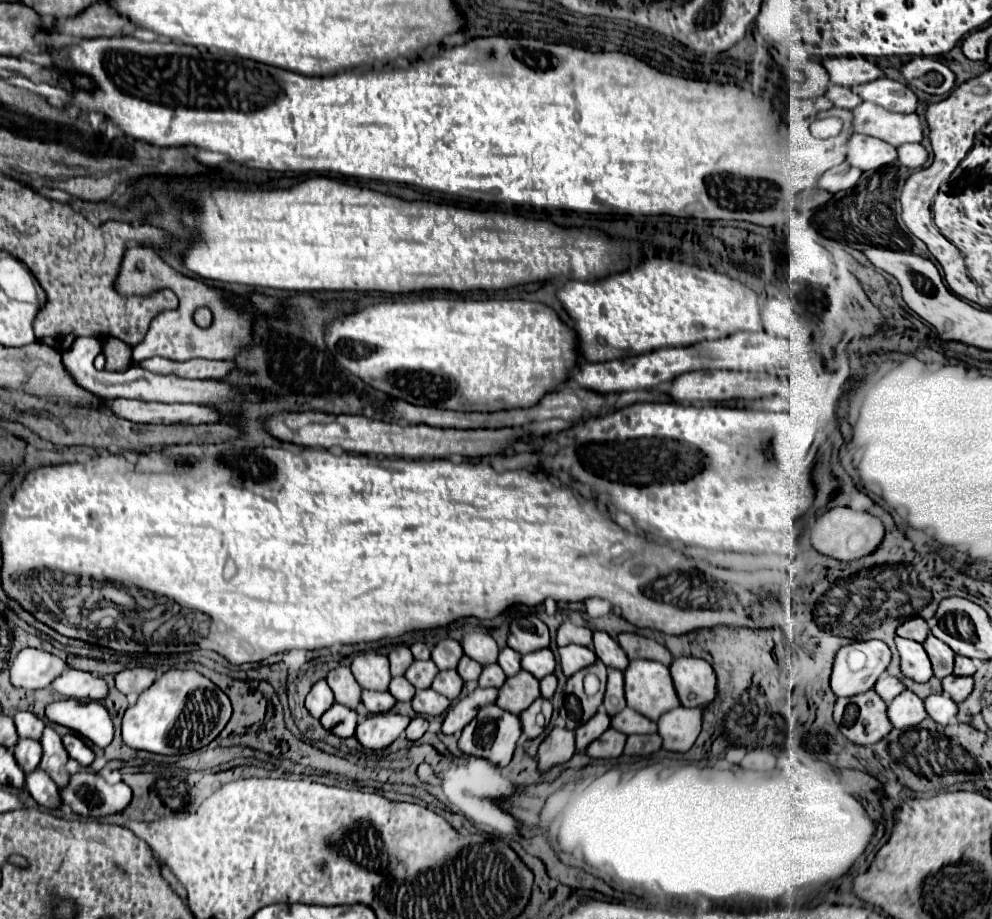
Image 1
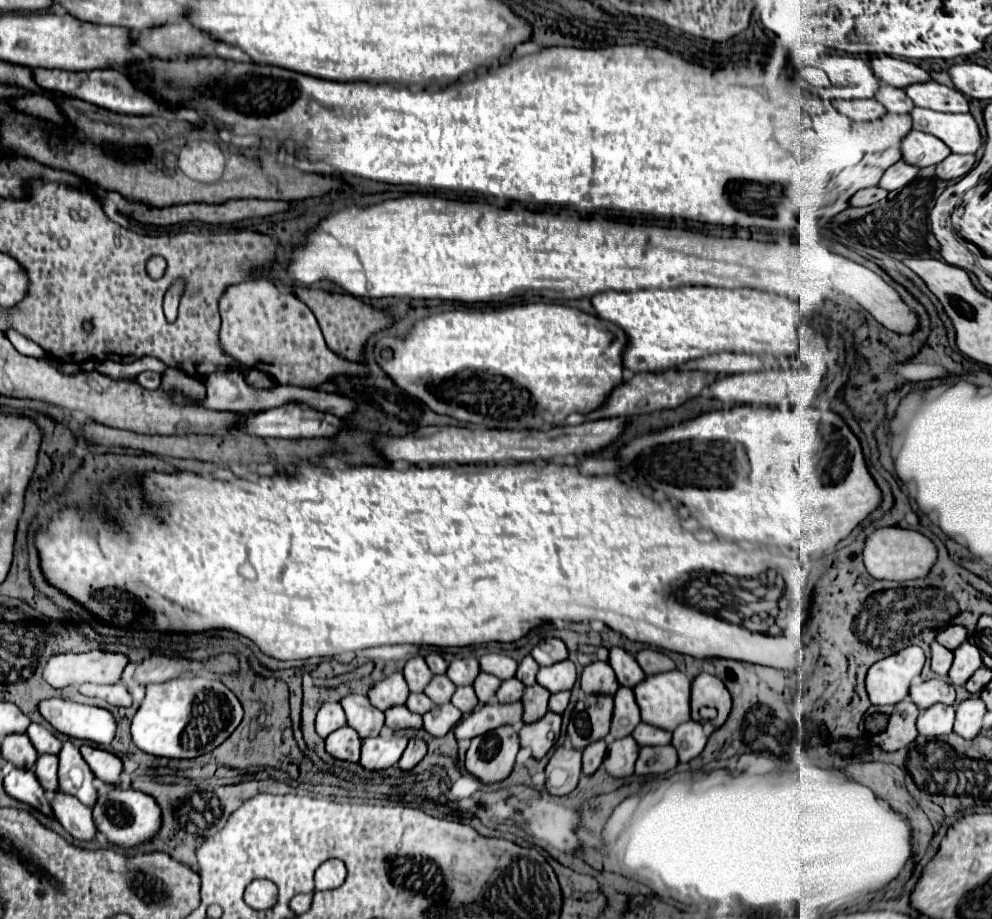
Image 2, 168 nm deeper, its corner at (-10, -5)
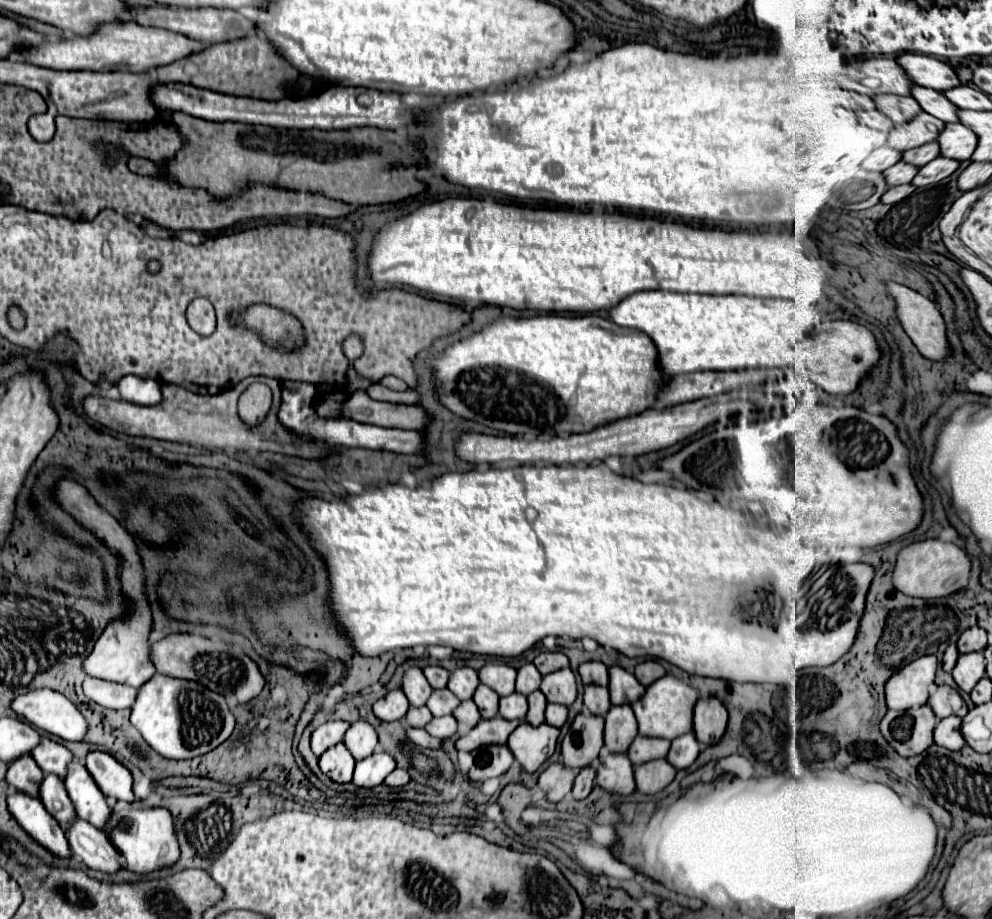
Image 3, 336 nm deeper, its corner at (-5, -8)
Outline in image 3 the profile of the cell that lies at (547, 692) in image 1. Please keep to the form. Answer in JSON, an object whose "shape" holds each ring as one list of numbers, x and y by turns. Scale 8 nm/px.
{"shape":[[547,704,545,710,545,722,551,726,561,728,567,720,567,706,557,706,557,704]]}

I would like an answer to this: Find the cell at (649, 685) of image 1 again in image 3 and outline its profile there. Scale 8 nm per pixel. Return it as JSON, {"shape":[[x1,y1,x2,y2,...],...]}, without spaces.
{"shape":[[663,676,657,682,653,682,645,694,631,704,637,722,639,722,639,734,641,736,659,736,659,738,667,738,673,740,689,730,693,730,693,706,699,698,699,692,695,688,691,688,689,684,685,684,683,680,675,678,675,676]]}

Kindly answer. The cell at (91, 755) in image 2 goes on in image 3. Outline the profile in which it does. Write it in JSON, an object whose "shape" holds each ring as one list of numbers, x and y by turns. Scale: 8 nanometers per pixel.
{"shape":[[89,752,85,766,105,796,125,802,135,800,131,790,131,772,123,764,119,764,111,754]]}

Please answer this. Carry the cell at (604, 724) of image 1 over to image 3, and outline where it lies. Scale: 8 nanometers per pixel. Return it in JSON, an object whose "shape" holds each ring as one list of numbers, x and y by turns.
{"shape":[[593,766,581,768,579,774,577,774,577,778,575,778,575,786,573,786,571,796,573,796,575,800,587,798,587,794,589,794,591,788,593,788,593,782,595,782,595,768,593,768]]}

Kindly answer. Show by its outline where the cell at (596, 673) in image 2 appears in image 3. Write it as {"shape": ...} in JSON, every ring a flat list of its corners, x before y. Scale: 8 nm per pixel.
{"shape":[[585,684,585,692,583,692,583,704,587,706,587,710,591,714,599,714,605,716,611,708,611,698,609,698,609,690,605,686,597,686,597,684]]}

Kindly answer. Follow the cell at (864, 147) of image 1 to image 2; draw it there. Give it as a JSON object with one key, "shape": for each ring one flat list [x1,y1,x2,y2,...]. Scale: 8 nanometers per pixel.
{"shape":[[912,131,906,139,902,139,900,149,904,153,904,161,918,167,938,165,948,155,952,155,952,149,940,137,924,131]]}

